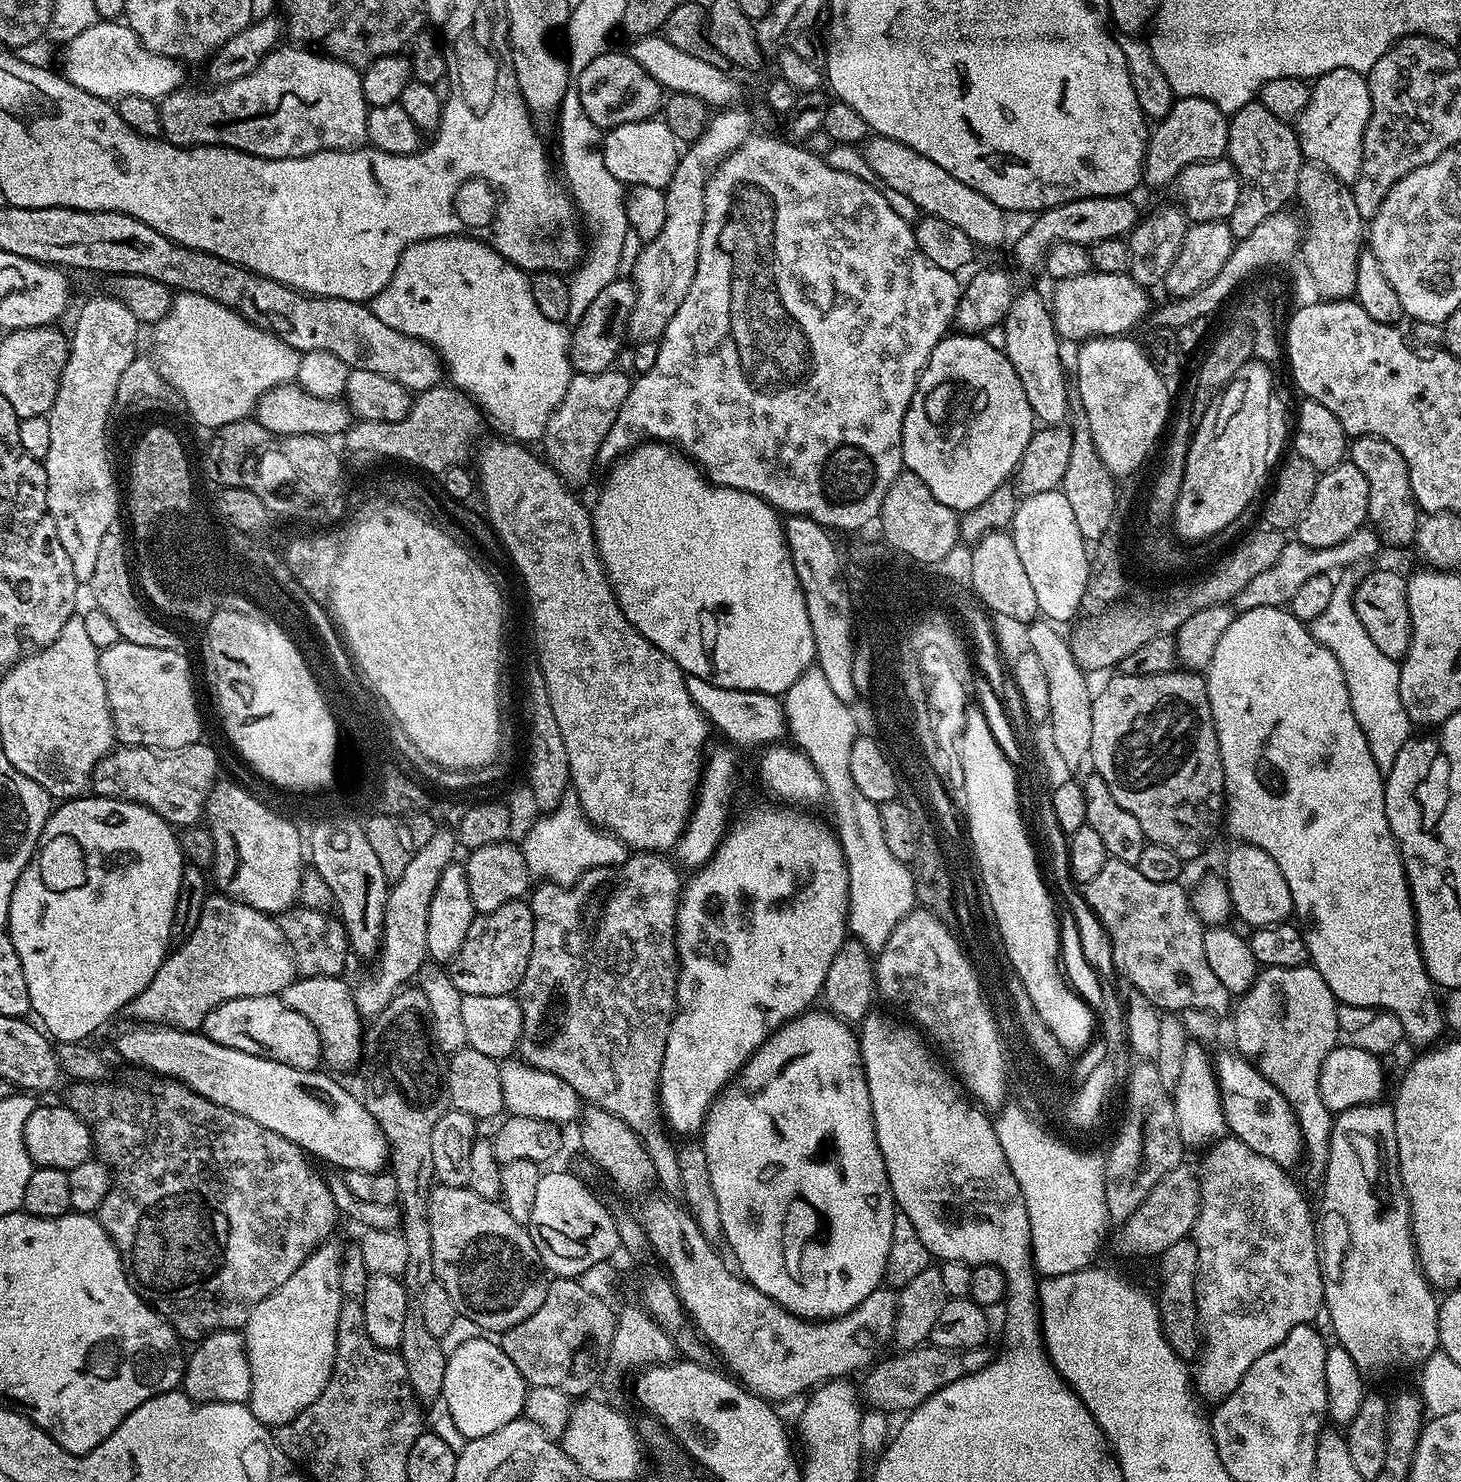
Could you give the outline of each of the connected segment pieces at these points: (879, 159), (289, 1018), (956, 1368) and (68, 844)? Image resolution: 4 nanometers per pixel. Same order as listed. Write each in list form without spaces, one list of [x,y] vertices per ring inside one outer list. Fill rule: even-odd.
[[[873,135],[863,145],[862,155],[868,161],[869,173],[887,190],[898,190],[898,194],[906,194],[910,202],[925,216],[942,218],[942,222],[950,222],[950,226],[958,226],[981,249],[996,248],[1004,240],[1008,232],[1008,224],[1004,209],[994,206],[986,194],[978,194],[978,190],[970,190],[966,182],[958,182],[954,174],[946,174],[942,166],[930,162],[928,158],[894,142],[885,136]]]
[[[251,996],[222,1002],[222,1006],[206,1014],[202,1034],[218,1042],[218,1046],[230,1046],[246,1054],[270,1058],[298,1070],[310,1072],[322,1064],[318,1030],[314,1030],[310,1018],[298,1014],[298,1010],[290,1010],[279,996]]]
[[[921,1346],[919,1348],[909,1348],[900,1350],[895,1353],[897,1356],[889,1355],[887,1358],[881,1359],[863,1377],[864,1390],[862,1386],[862,1396],[869,1400],[873,1409],[886,1412],[889,1414],[907,1414],[912,1409],[917,1408],[922,1402],[926,1402],[926,1398],[930,1398],[930,1394],[938,1394],[938,1390],[942,1390],[942,1386],[950,1386],[950,1382],[958,1382],[958,1378],[966,1378],[970,1374],[978,1374],[978,1370],[982,1370],[994,1358],[994,1352],[988,1349],[988,1346],[979,1348],[971,1348],[970,1350],[946,1350],[945,1348],[933,1348],[931,1346]]]
[[[85,794],[75,800],[63,801],[48,817],[40,835],[40,845],[32,855],[26,870],[22,872],[22,878],[18,878],[18,886],[14,886],[6,931],[14,942],[14,950],[18,950],[18,958],[22,958],[22,974],[26,974],[26,990],[30,990],[32,1012],[37,1016],[35,1019],[42,1025],[43,1031],[53,1041],[62,1043],[87,1041],[89,1039],[87,1036],[94,1035],[115,1012],[123,1013],[129,1002],[138,994],[142,994],[146,986],[150,986],[150,978],[158,974],[174,940],[172,934],[174,906],[178,906],[178,886],[182,886],[182,870],[185,863],[186,857],[177,829],[158,814],[154,814],[154,810],[141,804]]]

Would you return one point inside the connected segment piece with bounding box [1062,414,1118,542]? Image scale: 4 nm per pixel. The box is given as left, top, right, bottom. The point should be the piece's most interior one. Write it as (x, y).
(1091, 490)

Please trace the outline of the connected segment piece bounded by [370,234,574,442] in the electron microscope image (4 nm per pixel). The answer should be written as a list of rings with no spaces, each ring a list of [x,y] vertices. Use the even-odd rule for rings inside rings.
[[[467,234],[463,236],[439,236],[433,240],[409,244],[407,250],[400,256],[400,261],[390,278],[390,282],[371,300],[370,307],[375,316],[382,318],[382,322],[386,322],[386,326],[392,326],[394,330],[398,330],[410,338],[418,338],[431,346],[441,358],[443,367],[446,369],[447,379],[448,376],[452,379],[449,380],[451,387],[460,389],[491,423],[493,420],[505,432],[501,432],[505,437],[516,442],[543,441],[546,426],[550,422],[554,410],[562,402],[574,375],[572,363],[568,357],[570,332],[564,324],[550,322],[550,318],[542,318],[542,310],[538,310],[538,305],[534,302],[531,279],[508,260],[504,260],[502,254],[495,252],[489,244],[484,244],[480,240],[473,240]]]

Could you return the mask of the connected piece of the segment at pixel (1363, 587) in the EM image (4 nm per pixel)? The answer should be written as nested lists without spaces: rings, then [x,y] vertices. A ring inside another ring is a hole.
[[[1376,568],[1357,579],[1352,601],[1358,622],[1362,622],[1362,630],[1370,634],[1374,646],[1378,646],[1386,658],[1397,662],[1403,660],[1412,641],[1407,579],[1403,575],[1400,577],[1392,568]]]

